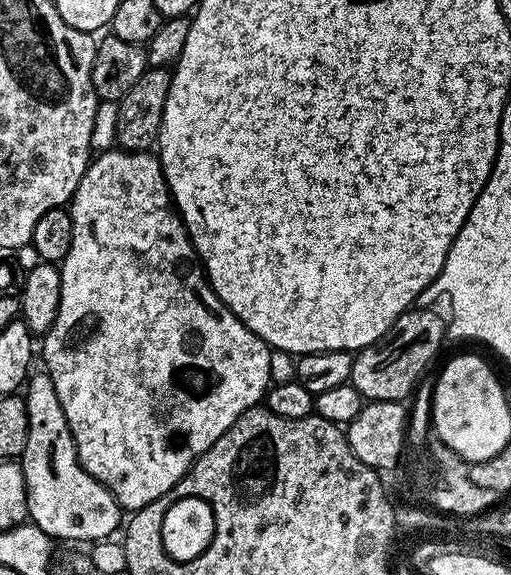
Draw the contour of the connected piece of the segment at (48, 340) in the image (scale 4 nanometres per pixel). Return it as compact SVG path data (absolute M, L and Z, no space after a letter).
M107 150L96 155L87 165L87 173L81 178L74 196L69 201L73 222L73 238L69 254L61 262L61 306L57 318L47 329L43 340L43 360L47 363L46 375L51 377L57 390L57 398L63 407L69 430L75 439L75 449L81 466L97 482L101 482L115 496L115 501L124 510L144 508L149 502L162 500L180 480L188 475L193 462L204 456L237 422L241 413L256 407L266 397L272 383L270 354L272 349L253 330L249 330L219 300L211 289L200 261L199 253L187 234L187 226L179 215L159 165L158 155L150 151L128 152Z

